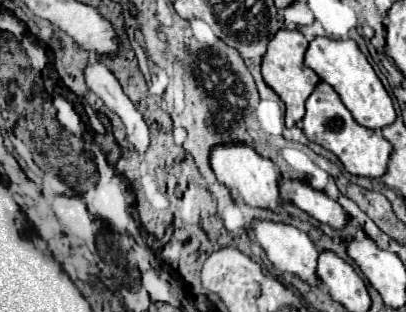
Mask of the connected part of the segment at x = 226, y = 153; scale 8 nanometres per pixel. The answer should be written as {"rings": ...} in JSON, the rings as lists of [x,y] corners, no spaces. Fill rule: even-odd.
{"rings":[[[238,143],[238,145],[218,145],[218,147],[214,147],[212,155],[210,155],[210,165],[212,165],[218,181],[222,185],[226,185],[230,191],[238,193],[248,207],[262,207],[262,209],[270,209],[270,211],[280,211],[280,207],[282,207],[282,199],[280,199],[280,179],[282,179],[282,175],[270,159],[260,157],[248,145]]]}

